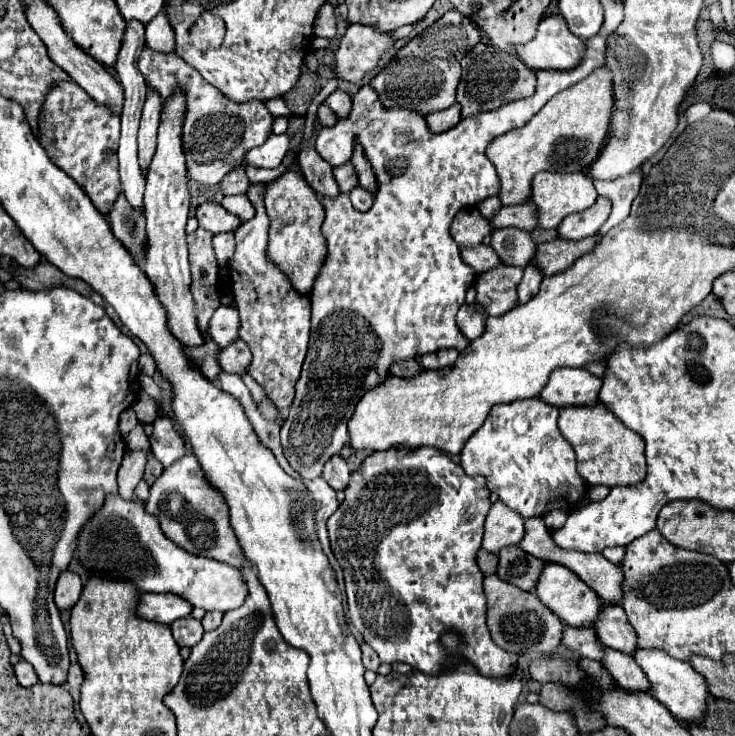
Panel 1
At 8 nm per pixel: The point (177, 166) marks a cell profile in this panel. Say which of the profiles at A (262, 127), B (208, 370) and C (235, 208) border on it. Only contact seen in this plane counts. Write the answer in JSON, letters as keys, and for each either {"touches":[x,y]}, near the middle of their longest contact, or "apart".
{"A":{"touches":[181,128]},"B":{"touches":[195,346]},"C":"apart"}

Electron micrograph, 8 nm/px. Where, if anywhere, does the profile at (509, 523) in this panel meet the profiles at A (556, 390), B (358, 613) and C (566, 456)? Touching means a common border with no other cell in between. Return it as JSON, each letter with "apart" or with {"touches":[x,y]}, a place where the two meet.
{"A":"apart","B":{"touches":[483,525]},"C":{"touches":[512,509]}}

